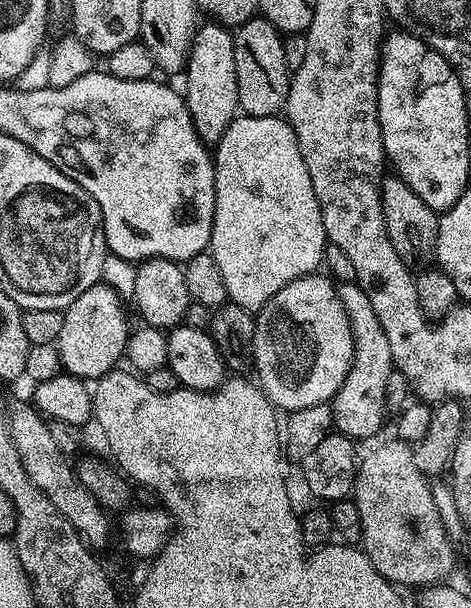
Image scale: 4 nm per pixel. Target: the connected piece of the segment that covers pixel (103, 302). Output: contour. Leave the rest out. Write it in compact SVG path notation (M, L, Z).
M99 284L88 288L88 292L80 292L80 296L66 307L64 328L60 328L56 343L65 373L83 380L97 380L123 361L128 329L121 303L123 301L115 290L107 284Z

